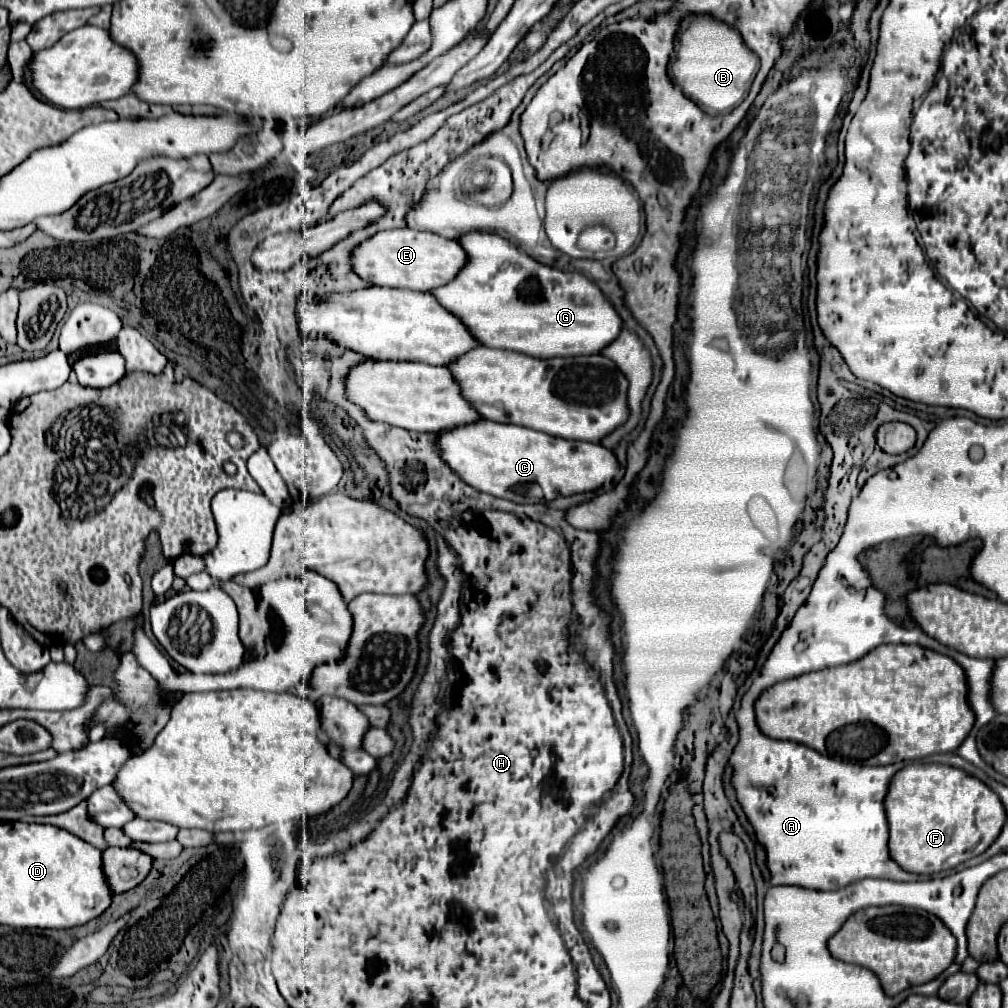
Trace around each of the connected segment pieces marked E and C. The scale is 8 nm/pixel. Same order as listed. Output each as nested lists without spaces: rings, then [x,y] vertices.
[[[412,228],[376,232],[372,238],[360,242],[356,250],[352,250],[352,270],[362,280],[374,286],[408,288],[418,292],[430,292],[436,286],[448,284],[464,264],[466,252],[458,242]]]
[[[490,420],[476,422],[476,426],[456,426],[456,430],[436,434],[436,446],[440,458],[448,462],[448,468],[452,468],[462,482],[516,504],[532,504],[576,492],[590,492],[606,480],[612,480],[618,470],[614,454],[600,444],[554,438],[524,426]]]

